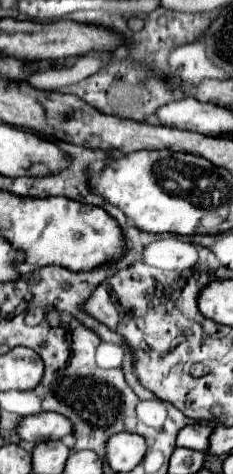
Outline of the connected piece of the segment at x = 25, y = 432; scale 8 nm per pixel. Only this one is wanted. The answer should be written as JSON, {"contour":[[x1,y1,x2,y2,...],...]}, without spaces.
{"contour":[[34,413,26,415,18,421,16,433,22,441,24,449,32,449,42,439,62,439,72,433,72,423,64,419,60,413]]}

